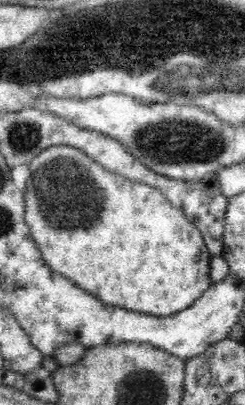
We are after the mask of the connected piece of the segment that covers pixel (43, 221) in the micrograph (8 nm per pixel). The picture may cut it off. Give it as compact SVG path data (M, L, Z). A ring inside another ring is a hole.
M55 145L43 149L26 166L26 169L29 171L29 176L25 181L25 223L27 223L27 228L29 228L29 234L35 240L35 245L37 245L39 252L42 253L43 261L45 261L48 267L65 276L79 288L101 298L107 305L119 306L133 312L154 316L170 316L191 307L212 285L210 280L211 256L204 242L203 234L191 221L187 220L183 211L171 205L171 202L162 194L160 189L151 187L149 184L131 181L118 173L113 173L94 159L91 159L80 149L69 145Z

